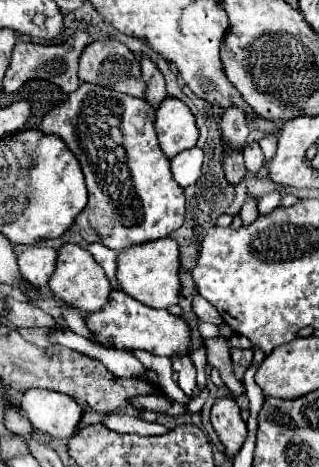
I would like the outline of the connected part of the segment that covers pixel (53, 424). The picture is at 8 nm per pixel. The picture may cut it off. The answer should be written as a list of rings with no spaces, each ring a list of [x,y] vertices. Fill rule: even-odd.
[[[53,390],[25,392],[21,408],[37,430],[63,440],[77,432],[83,416],[83,406],[77,400]]]

